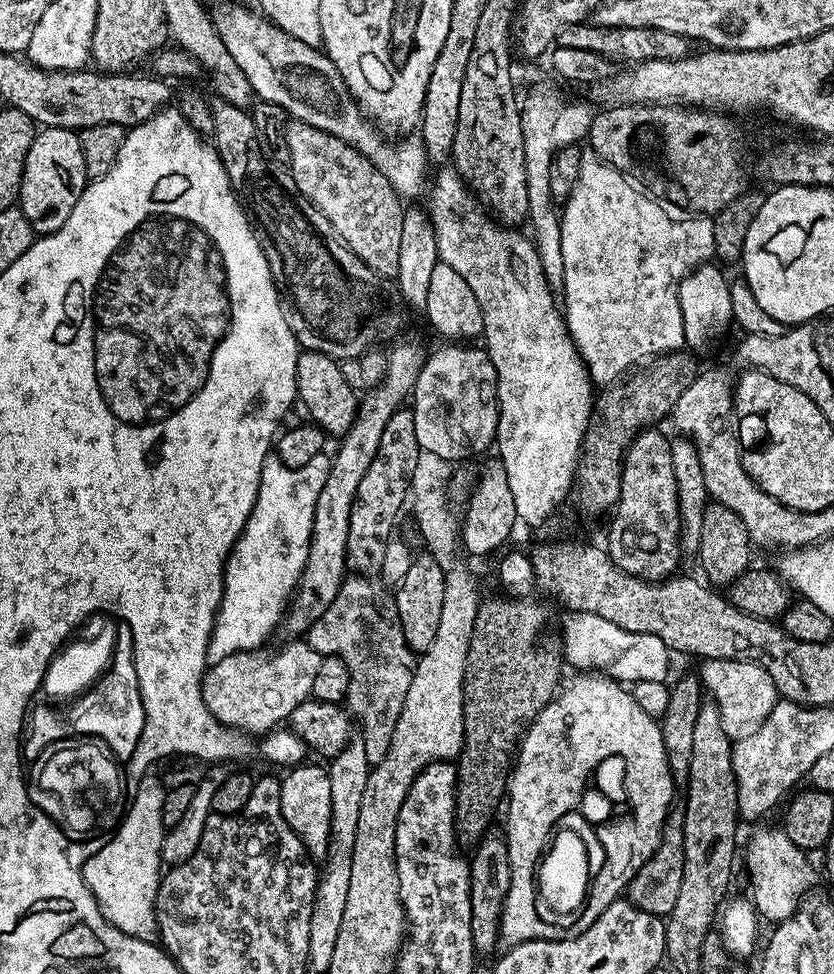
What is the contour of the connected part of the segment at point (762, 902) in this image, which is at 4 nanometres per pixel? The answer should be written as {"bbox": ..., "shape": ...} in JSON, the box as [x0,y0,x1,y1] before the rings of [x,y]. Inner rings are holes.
{"bbox":[748,828,812,922],"shape":[[[760,828],[748,840],[748,872],[756,883],[756,898],[754,904],[759,915],[766,921],[779,922],[795,914],[797,907],[805,895],[806,889],[800,885],[800,880],[808,884],[812,876],[804,872],[800,863],[804,860],[805,853],[782,830],[776,832],[772,828]]]}

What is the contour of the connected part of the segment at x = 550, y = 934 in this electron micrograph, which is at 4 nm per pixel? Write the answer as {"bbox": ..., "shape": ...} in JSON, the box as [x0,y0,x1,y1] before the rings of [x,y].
{"bbox":[500,674,674,946],"shape":[[[576,674],[572,685],[566,688],[553,699],[551,704],[546,705],[541,712],[537,712],[536,719],[527,725],[510,768],[506,793],[506,808],[508,804],[506,835],[512,881],[504,903],[504,917],[500,920],[500,938],[508,946],[520,944],[524,940],[551,940],[565,935],[566,929],[563,928],[565,925],[553,922],[538,907],[538,865],[541,856],[545,855],[546,845],[549,843],[548,836],[553,835],[554,818],[567,816],[570,805],[578,799],[578,794],[581,792],[580,784],[584,780],[584,775],[588,772],[588,768],[595,766],[596,760],[608,756],[608,752],[620,752],[626,757],[628,788],[634,806],[634,818],[628,819],[621,828],[604,831],[604,837],[608,842],[608,853],[614,857],[608,860],[608,868],[604,868],[605,885],[622,882],[624,884],[629,874],[635,873],[651,859],[652,853],[661,844],[664,820],[674,804],[672,801],[674,779],[668,765],[667,748],[663,745],[663,732],[657,717],[646,714],[646,710],[638,706],[631,691],[621,681],[614,680],[611,676]]]}

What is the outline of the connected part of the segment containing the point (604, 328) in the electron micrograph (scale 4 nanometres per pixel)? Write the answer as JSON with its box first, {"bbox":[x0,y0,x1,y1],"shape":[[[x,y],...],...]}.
{"bbox":[560,150,716,386],"shape":[[[584,150],[581,151],[580,157],[582,158],[582,166],[574,174],[576,177],[574,190],[570,192],[567,200],[563,201],[562,211],[560,212],[562,262],[564,263],[562,311],[564,313],[564,321],[568,324],[568,333],[571,334],[572,340],[576,344],[576,349],[580,351],[580,355],[584,358],[584,364],[588,367],[593,385],[600,386],[600,384],[604,384],[603,386],[612,386],[625,374],[631,373],[637,366],[643,365],[653,358],[671,354],[685,347],[684,331],[682,330],[682,306],[678,298],[680,281],[690,275],[695,268],[709,263],[716,256],[714,219],[708,214],[687,212],[686,209],[678,207],[677,204],[671,204],[669,200],[657,198],[647,191],[641,190],[629,177],[617,170],[613,164],[606,163],[597,152]]]}

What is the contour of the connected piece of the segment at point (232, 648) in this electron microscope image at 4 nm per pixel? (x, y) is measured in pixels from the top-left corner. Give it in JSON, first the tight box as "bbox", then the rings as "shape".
{"bbox":[206,454,331,665],"shape":[[[324,454],[310,458],[310,462],[306,462],[306,466],[302,466],[301,468],[286,466],[278,458],[269,458],[264,461],[264,465],[262,466],[262,478],[260,479],[260,489],[258,490],[258,498],[254,502],[254,510],[250,514],[250,518],[244,524],[243,530],[240,531],[240,536],[236,539],[236,543],[233,544],[232,552],[224,564],[224,593],[222,594],[220,609],[216,612],[216,621],[212,627],[212,633],[208,639],[208,649],[206,650],[206,658],[208,659],[209,665],[222,662],[222,658],[230,658],[230,654],[234,654],[235,652],[247,652],[249,650],[259,649],[261,645],[263,645],[260,643],[262,643],[275,628],[279,629],[281,627],[284,614],[288,611],[288,605],[296,591],[297,584],[300,582],[300,575],[304,573],[306,558],[308,557],[308,547],[312,541],[312,527],[314,526],[316,503],[318,502],[318,496],[322,494],[322,488],[326,486],[328,471],[331,465],[331,459]]]}

